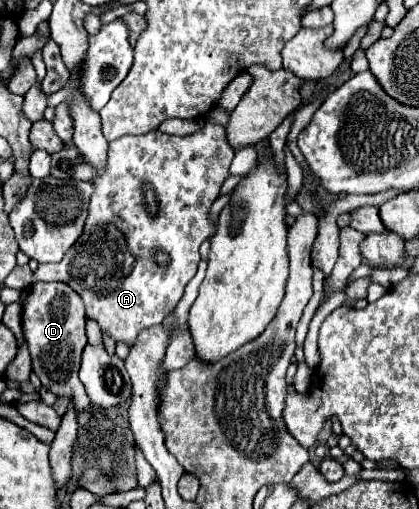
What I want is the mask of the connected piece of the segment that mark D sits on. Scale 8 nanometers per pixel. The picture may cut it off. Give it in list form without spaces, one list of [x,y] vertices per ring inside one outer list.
[[[35,283],[25,299],[21,315],[21,329],[31,353],[33,373],[39,377],[45,389],[57,397],[71,399],[79,409],[89,405],[85,387],[77,377],[81,351],[87,343],[85,321],[87,319],[81,297],[65,283]]]

